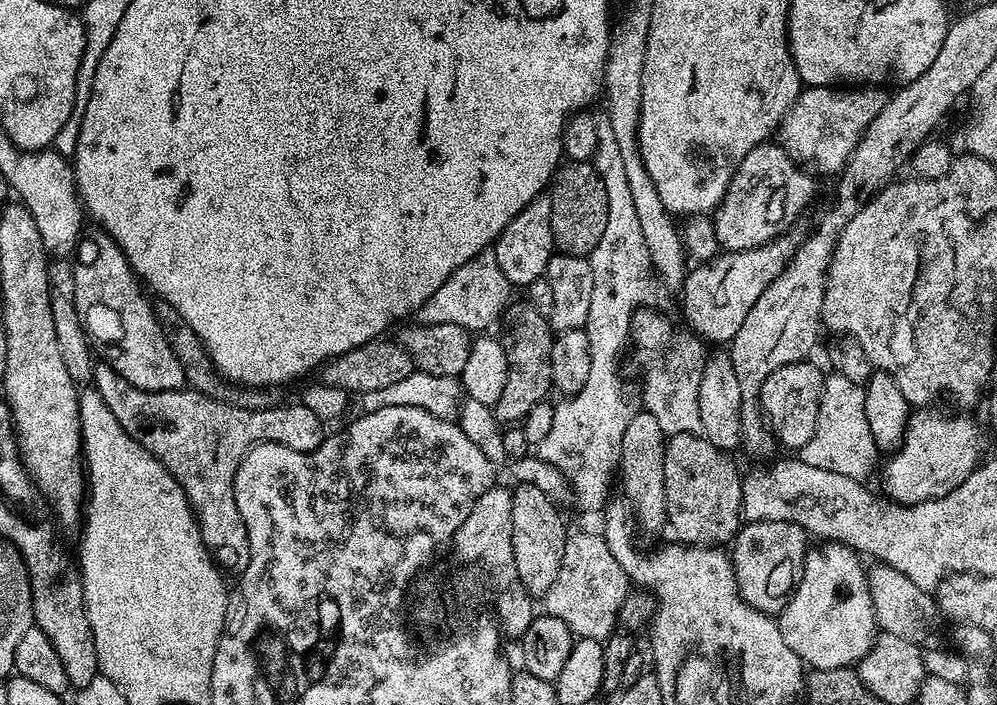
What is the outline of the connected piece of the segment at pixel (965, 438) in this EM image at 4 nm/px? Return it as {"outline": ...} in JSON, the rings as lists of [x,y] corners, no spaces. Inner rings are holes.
{"outline":[[[916,410],[909,415],[903,442],[887,457],[884,488],[887,499],[895,503],[917,504],[950,494],[981,463],[979,426],[964,414],[939,416],[932,411],[936,410]]]}

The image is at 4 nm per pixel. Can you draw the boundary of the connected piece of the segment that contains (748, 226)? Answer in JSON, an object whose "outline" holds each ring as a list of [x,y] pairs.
{"outline":[[[776,142],[754,146],[742,162],[738,162],[730,186],[716,208],[710,223],[719,247],[725,253],[754,250],[777,240],[808,208],[816,192],[813,173],[797,166]]]}

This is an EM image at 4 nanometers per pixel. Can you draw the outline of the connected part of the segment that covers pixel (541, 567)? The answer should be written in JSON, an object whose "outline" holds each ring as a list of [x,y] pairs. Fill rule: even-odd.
{"outline":[[[517,483],[515,487],[512,492],[514,565],[517,567],[522,586],[529,595],[533,598],[540,598],[550,590],[550,586],[554,586],[554,578],[558,578],[558,570],[562,566],[566,531],[564,532],[564,524],[560,521],[559,514],[556,513],[555,508],[557,507],[546,494],[542,494],[542,490],[538,490],[538,486]]]}

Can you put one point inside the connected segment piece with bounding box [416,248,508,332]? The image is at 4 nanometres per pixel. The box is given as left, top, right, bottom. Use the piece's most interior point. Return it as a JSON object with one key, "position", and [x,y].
{"position":[472,298]}

